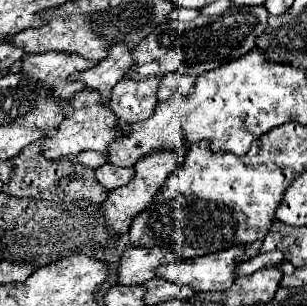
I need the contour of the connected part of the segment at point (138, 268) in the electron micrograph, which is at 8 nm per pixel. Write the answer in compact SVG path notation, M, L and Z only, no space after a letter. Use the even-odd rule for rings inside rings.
M162 247L126 249L120 259L120 267L118 267L120 283L122 285L144 285L146 281L154 279L156 269L160 265L166 265L174 259L178 259L178 253L174 253L172 249L162 249Z

